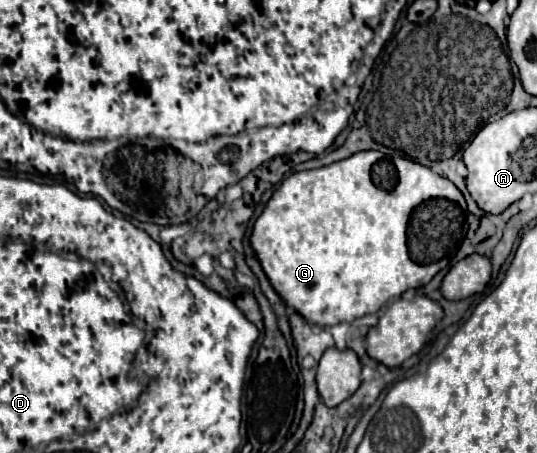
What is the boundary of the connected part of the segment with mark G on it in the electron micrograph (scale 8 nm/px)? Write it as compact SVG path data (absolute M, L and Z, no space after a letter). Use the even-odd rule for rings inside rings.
M367 150L323 168L291 174L265 204L261 216L253 224L249 240L255 258L283 302L309 324L335 326L375 314L391 298L399 298L409 288L425 286L439 270L447 268L467 236L467 232L463 234L467 216L455 216L455 212L466 213L467 204L453 182L407 158ZM443 220L447 226L439 238L433 238L423 230L429 224L441 226Z

